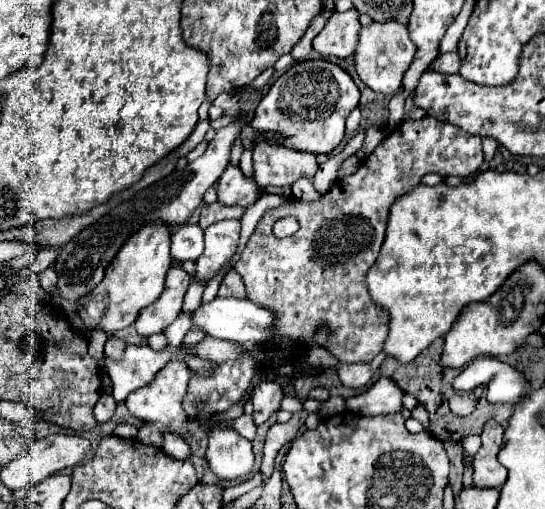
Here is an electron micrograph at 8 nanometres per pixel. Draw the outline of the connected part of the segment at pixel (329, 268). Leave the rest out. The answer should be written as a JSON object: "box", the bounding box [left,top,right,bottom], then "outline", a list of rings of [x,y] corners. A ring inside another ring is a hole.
{"box":[182,117,482,421],"outline":[[[432,117],[402,121],[398,129],[362,159],[356,173],[336,181],[316,203],[286,201],[268,209],[234,269],[242,275],[248,289],[246,299],[274,313],[276,333],[270,343],[238,343],[242,347],[238,359],[216,363],[206,373],[192,373],[188,393],[182,401],[186,417],[198,421],[200,405],[208,415],[226,413],[236,403],[244,405],[248,401],[246,391],[264,367],[274,367],[310,347],[326,349],[340,363],[372,361],[382,351],[388,317],[372,305],[364,277],[384,243],[390,205],[396,197],[420,185],[426,173],[468,177],[482,163],[480,137]],[[282,217],[294,217],[300,229],[286,239],[276,239],[272,237],[272,225]],[[320,329],[328,331],[328,339],[322,345],[318,345],[314,335]]]}

